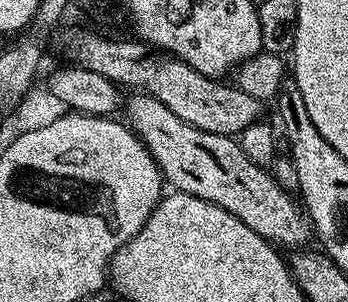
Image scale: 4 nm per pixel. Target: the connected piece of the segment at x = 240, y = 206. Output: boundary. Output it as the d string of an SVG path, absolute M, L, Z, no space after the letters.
M133 92L129 97L132 98L129 101L127 98L126 101L126 109L128 105L127 124L150 151L154 163L160 169L161 178L167 184L169 181L175 192L206 199L206 203L214 203L230 211L230 215L234 215L234 219L242 219L242 223L246 223L250 231L262 235L273 245L283 247L285 250L286 248L288 251L299 250L309 244L308 240L313 240L312 222L298 204L297 198L284 191L265 166L255 165L253 161L246 159L246 151L242 151L239 140L226 135L210 135L206 131L198 131L198 127L190 127L190 123L178 119L178 115L174 115L174 111L166 107L166 103L158 103L158 99L154 99L148 93Z

